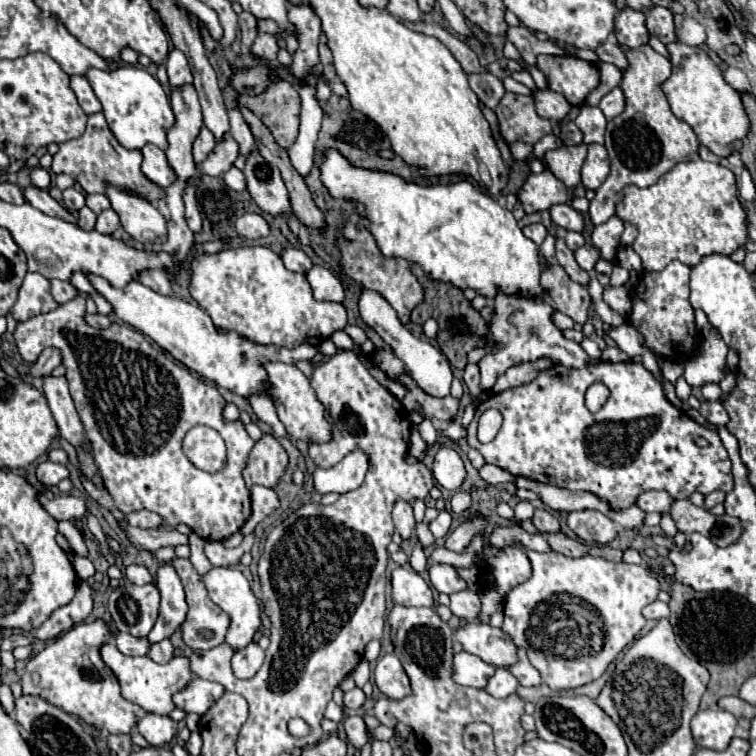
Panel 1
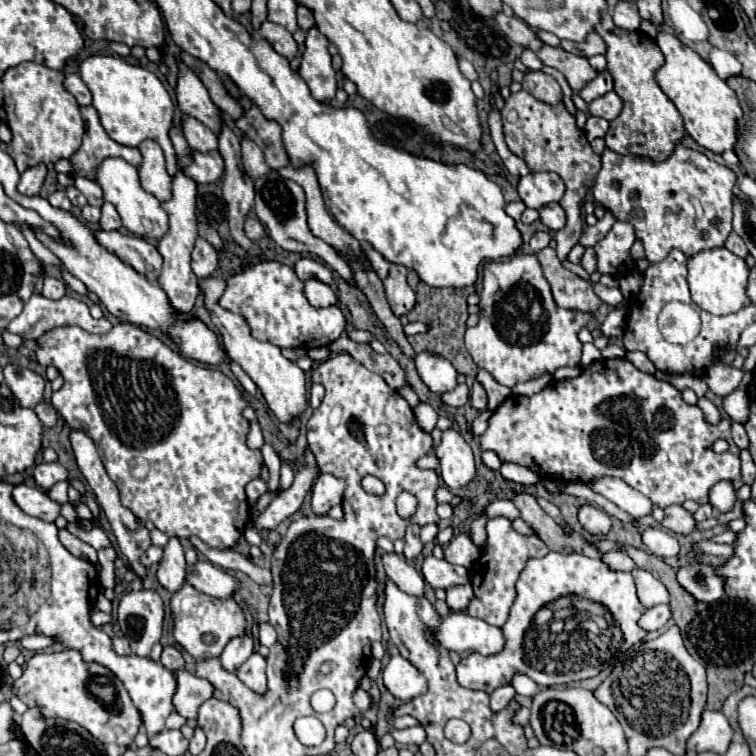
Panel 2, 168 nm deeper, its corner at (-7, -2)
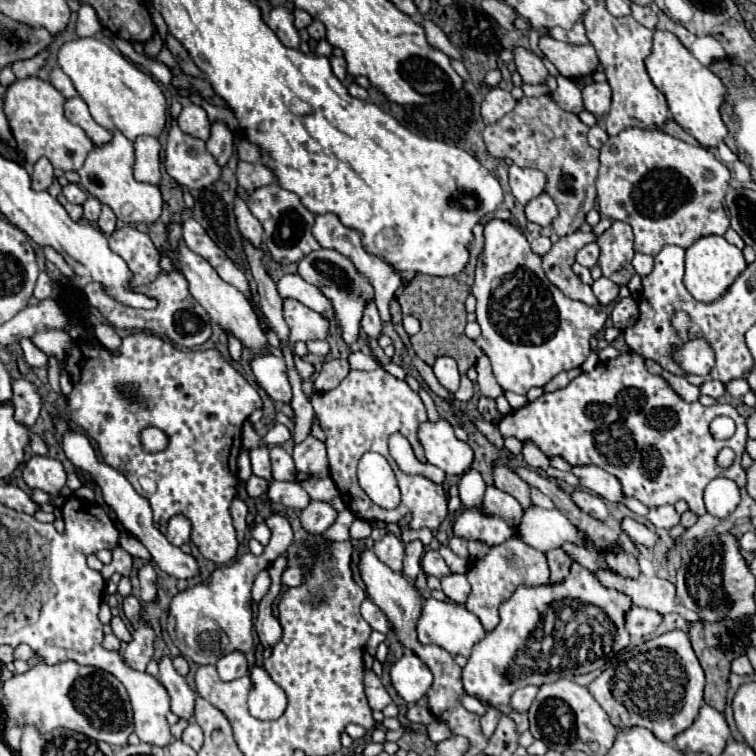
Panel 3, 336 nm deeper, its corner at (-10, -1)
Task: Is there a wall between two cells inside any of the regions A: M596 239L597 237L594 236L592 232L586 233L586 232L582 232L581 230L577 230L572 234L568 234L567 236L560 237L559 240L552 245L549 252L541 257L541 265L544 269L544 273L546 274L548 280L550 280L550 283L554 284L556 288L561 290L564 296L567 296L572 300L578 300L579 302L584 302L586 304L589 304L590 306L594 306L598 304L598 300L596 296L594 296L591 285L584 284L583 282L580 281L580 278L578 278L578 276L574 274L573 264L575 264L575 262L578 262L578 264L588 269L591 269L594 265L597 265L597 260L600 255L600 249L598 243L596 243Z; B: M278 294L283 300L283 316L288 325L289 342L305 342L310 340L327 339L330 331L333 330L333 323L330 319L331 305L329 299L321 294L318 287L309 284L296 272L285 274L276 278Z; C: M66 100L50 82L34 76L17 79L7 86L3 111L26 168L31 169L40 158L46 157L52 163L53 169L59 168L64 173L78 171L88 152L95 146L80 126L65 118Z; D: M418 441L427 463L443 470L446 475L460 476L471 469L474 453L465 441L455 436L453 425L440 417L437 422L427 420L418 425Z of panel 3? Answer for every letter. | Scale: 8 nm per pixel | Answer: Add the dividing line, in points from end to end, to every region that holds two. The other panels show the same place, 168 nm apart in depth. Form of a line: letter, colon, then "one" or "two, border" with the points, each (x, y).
A: two, border (595, 241), (586, 243), (575, 254), (575, 261)
B: two, border (283, 300), (286, 298), (295, 299), (316, 312), (327, 316)
C: one
D: one

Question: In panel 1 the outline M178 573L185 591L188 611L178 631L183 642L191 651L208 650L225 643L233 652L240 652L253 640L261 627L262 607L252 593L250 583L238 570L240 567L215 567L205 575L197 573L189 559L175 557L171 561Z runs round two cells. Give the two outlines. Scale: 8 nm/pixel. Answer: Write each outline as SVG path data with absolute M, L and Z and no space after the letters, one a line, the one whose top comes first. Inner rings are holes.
M175 557L170 562L181 579L188 605L186 617L178 629L182 635L180 641L191 651L213 649L225 643L225 635L231 623L230 615L212 602L204 585L200 582L200 574L194 569L189 559Z
M215 567L205 575L201 575L200 582L204 585L206 592L216 603L218 607L226 611L230 615L231 623L228 632L225 635L225 644L233 649L233 652L240 652L253 640L256 631L261 627L261 611L262 607L256 601L256 591L252 593L250 583L246 581L246 577L240 573L240 567Z

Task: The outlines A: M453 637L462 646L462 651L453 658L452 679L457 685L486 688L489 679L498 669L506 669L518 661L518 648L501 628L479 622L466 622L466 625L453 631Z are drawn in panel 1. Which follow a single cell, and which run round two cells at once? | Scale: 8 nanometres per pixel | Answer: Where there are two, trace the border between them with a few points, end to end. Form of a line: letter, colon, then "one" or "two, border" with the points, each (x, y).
A: two, border (463, 651), (475, 654), (498, 668)

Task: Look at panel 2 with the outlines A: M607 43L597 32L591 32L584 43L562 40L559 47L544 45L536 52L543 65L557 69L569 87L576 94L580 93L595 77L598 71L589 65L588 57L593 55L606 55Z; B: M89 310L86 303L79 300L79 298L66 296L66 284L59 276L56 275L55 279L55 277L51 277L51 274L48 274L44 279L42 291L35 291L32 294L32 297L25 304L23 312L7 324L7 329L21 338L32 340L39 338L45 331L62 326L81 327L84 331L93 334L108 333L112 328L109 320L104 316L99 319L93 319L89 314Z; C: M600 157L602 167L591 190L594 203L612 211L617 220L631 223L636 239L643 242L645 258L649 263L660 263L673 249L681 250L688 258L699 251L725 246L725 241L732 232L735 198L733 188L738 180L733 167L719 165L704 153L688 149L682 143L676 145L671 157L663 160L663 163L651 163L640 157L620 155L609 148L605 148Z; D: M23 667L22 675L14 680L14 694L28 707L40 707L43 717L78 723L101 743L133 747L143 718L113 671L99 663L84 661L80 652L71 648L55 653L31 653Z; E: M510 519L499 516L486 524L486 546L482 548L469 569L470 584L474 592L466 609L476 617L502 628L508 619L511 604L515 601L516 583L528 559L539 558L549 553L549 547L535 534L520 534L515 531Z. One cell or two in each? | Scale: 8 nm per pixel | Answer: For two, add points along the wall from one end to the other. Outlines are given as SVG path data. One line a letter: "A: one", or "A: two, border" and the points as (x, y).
A: two, border (560, 46), (569, 52), (587, 57)
B: two, border (39, 292), (53, 299), (66, 296)
C: one
D: one
E: one

